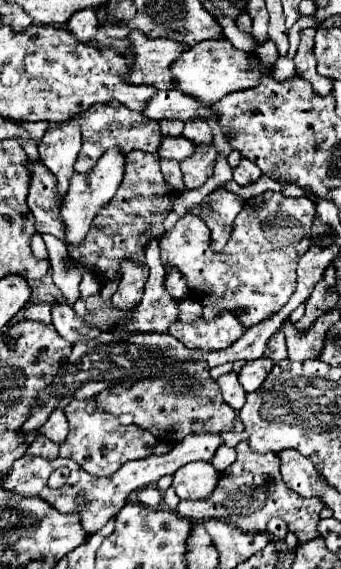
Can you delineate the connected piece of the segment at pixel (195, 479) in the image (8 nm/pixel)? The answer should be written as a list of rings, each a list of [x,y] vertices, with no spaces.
[[[190,462],[174,476],[172,488],[180,500],[204,500],[218,486],[220,472],[210,462]]]

